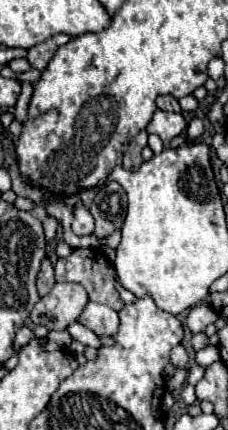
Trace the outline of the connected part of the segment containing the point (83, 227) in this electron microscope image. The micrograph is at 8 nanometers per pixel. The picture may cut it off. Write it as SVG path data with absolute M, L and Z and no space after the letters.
M76 204L74 206L74 220L72 220L72 232L78 236L86 236L94 232L94 218L88 212L86 206Z

